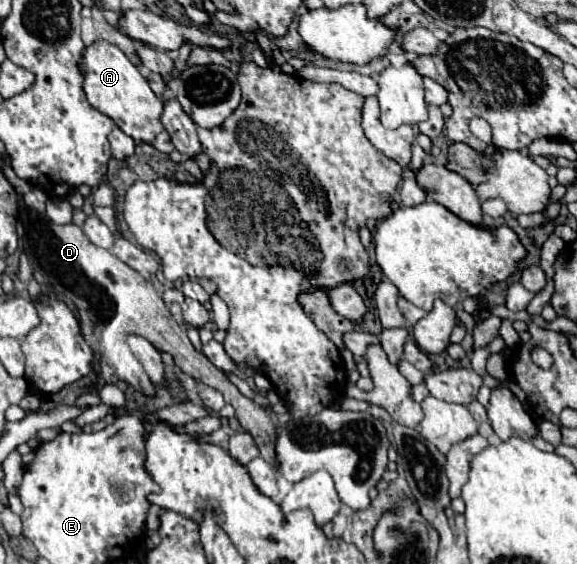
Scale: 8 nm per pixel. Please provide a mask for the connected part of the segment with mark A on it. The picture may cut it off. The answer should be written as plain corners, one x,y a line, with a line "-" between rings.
98,41
86,47
80,67
84,71
84,93
88,103
100,113
108,115
126,135
134,141
152,143
158,133
164,131
160,115
162,101
154,95
148,81
140,75
138,67
130,63
130,59
112,43

